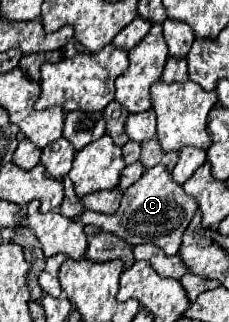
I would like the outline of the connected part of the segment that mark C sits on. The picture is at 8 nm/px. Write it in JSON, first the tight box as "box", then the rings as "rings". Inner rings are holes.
{"box":[73,165,197,255],"rings":[[[155,165],[143,173],[137,185],[131,185],[127,187],[127,191],[123,191],[121,207],[113,215],[83,211],[79,217],[73,217],[73,221],[81,225],[95,225],[107,233],[125,239],[129,245],[153,243],[161,247],[167,255],[177,255],[181,245],[181,235],[187,229],[195,211],[197,211],[197,203],[185,195],[183,187],[173,181],[171,173],[163,165]]]}

